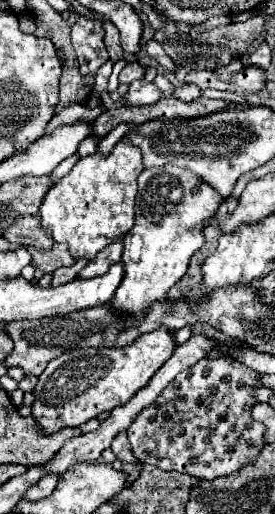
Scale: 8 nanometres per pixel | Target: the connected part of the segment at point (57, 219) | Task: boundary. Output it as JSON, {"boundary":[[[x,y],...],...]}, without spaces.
{"boundary":[[[122,138],[108,156],[96,152],[80,158],[72,172],[48,190],[40,206],[42,226],[52,230],[56,242],[68,242],[74,258],[94,260],[100,250],[132,230],[136,178],[140,170],[144,170],[140,148],[130,144],[128,138]]]}

